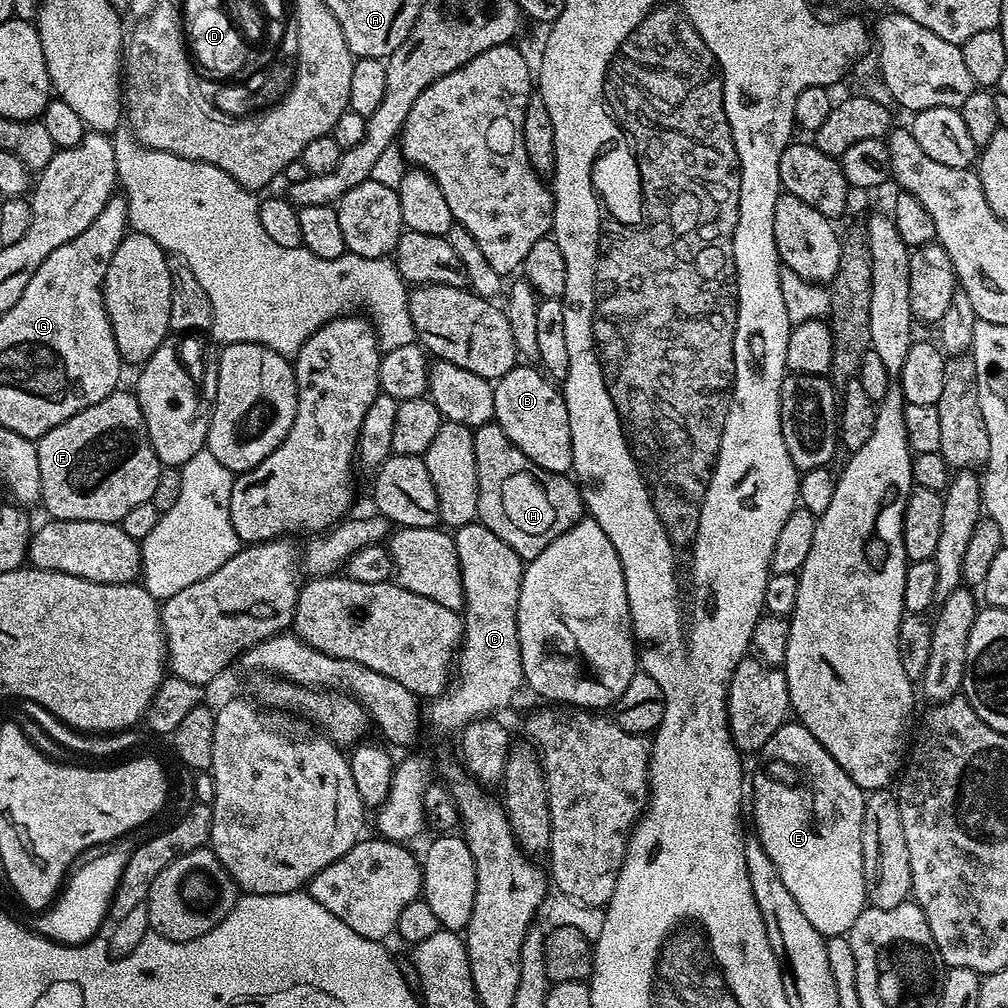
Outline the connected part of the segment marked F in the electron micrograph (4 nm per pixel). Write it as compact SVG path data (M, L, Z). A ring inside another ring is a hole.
M114 391L102 398L102 402L94 402L94 406L86 406L86 410L74 414L74 418L66 418L66 422L54 426L54 430L36 441L36 449L38 474L42 478L40 500L49 512L47 515L54 520L119 524L134 506L142 506L142 502L151 500L162 467L148 437L142 406L138 406L131 391Z

